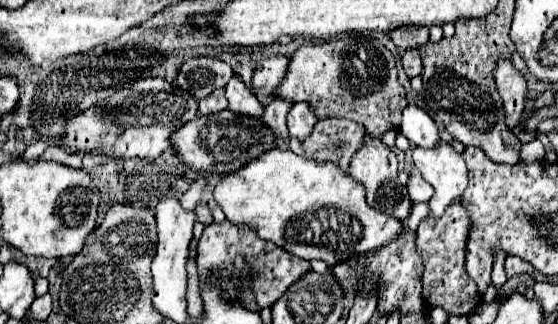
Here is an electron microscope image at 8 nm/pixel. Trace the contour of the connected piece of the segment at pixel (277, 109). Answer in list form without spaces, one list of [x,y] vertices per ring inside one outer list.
[[[275,98],[273,102],[267,104],[265,108],[265,124],[269,124],[269,128],[275,132],[275,136],[283,138],[283,140],[289,140],[289,134],[287,134],[287,126],[285,126],[285,118],[287,118],[287,110],[293,108],[293,104],[285,102],[285,100],[279,100]]]

